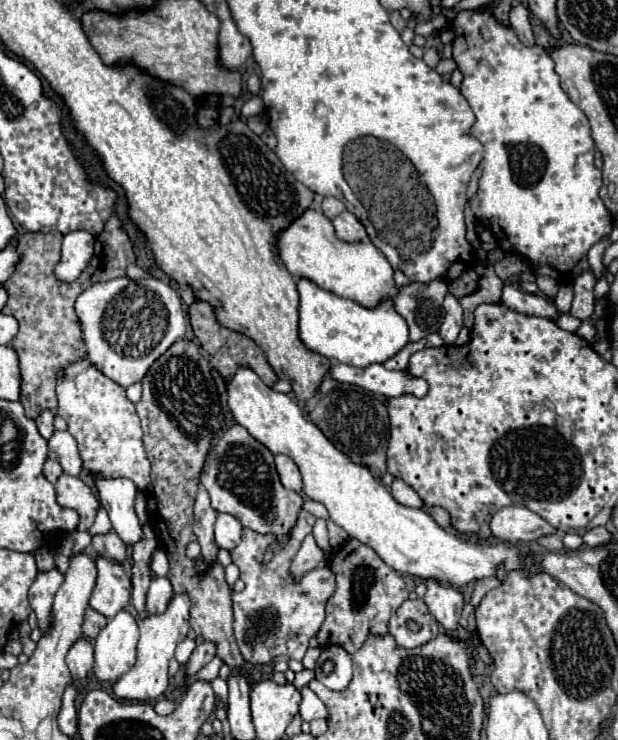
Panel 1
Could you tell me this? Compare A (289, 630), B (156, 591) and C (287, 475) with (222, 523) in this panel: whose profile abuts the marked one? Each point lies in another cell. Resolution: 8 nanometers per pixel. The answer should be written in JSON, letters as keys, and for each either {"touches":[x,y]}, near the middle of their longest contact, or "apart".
{"A":{"touches":[239,542]},"B":"apart","C":"apart"}

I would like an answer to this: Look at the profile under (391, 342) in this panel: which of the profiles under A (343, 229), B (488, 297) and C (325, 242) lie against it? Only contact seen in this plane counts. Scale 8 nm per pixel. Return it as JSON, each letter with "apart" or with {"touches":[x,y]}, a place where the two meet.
{"A":"apart","B":"apart","C":{"touches":[342,297]}}

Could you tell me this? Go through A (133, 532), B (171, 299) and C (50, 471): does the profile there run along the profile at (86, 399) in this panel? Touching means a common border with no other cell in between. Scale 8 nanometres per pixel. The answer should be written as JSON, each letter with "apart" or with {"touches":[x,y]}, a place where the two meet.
{"A":{"touches":[116,478]},"B":{"touches":[104,373]},"C":"apart"}

